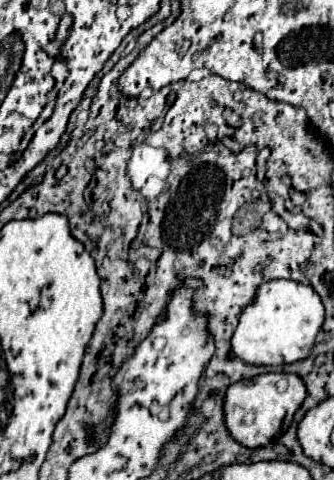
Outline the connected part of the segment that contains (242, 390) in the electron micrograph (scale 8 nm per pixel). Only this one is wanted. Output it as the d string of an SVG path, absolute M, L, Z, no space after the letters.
M267 372L241 382L235 382L227 388L225 394L225 426L229 426L229 434L247 448L267 446L275 436L279 436L285 424L293 418L301 402L305 400L307 390L303 380L297 374L285 372Z

